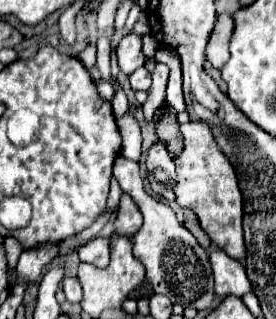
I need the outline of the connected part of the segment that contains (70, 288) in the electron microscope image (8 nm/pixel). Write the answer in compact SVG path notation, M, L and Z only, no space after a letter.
M64 276L62 278L62 290L64 290L68 302L80 302L80 298L82 298L82 286L80 286L78 278Z

